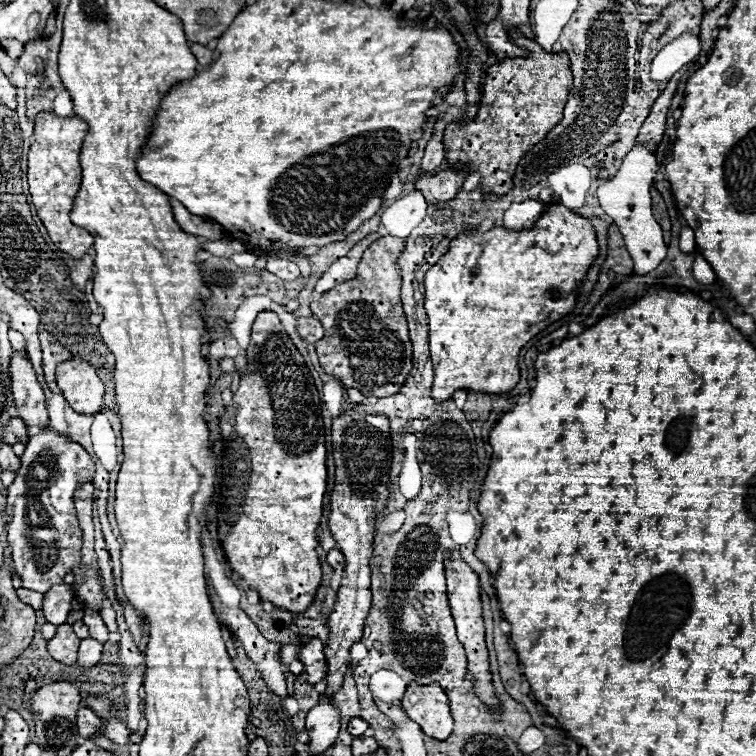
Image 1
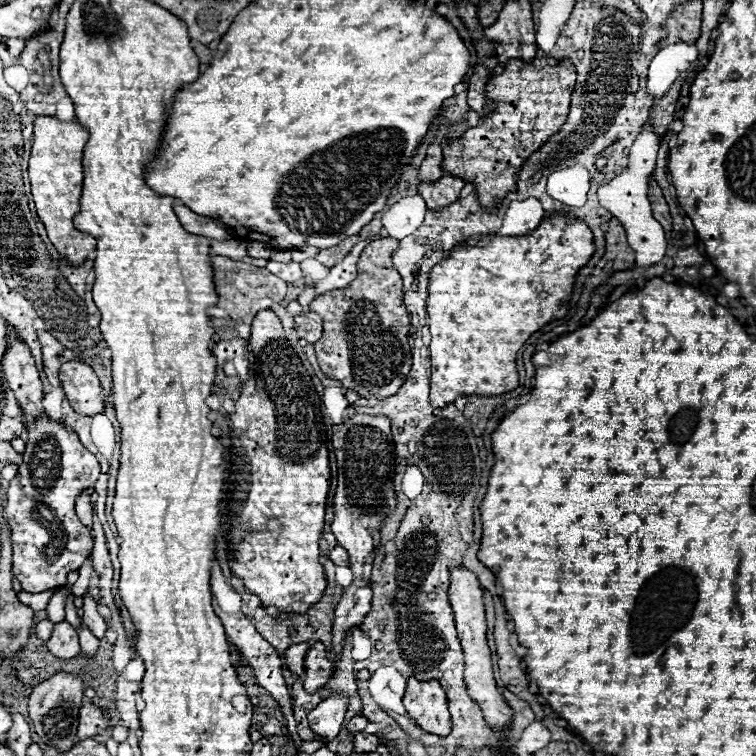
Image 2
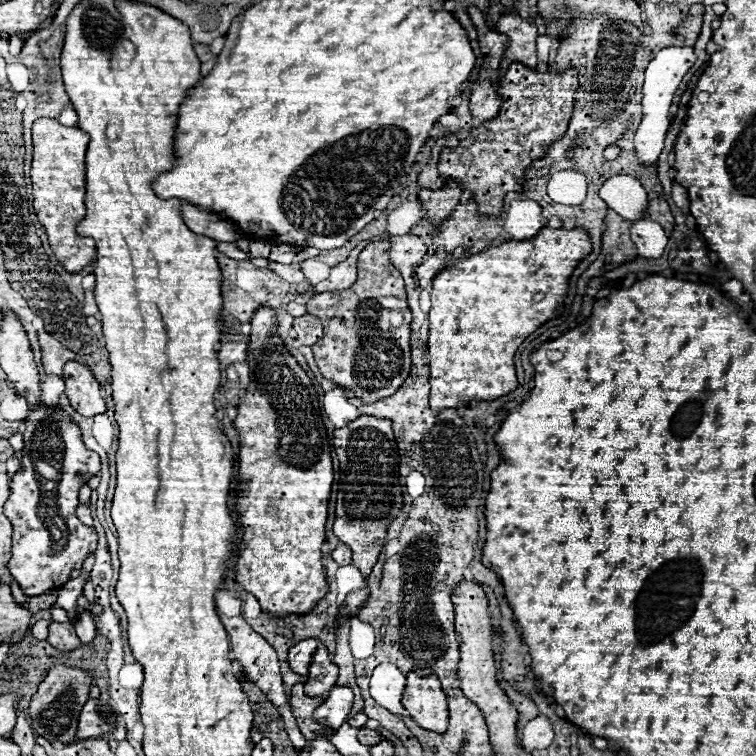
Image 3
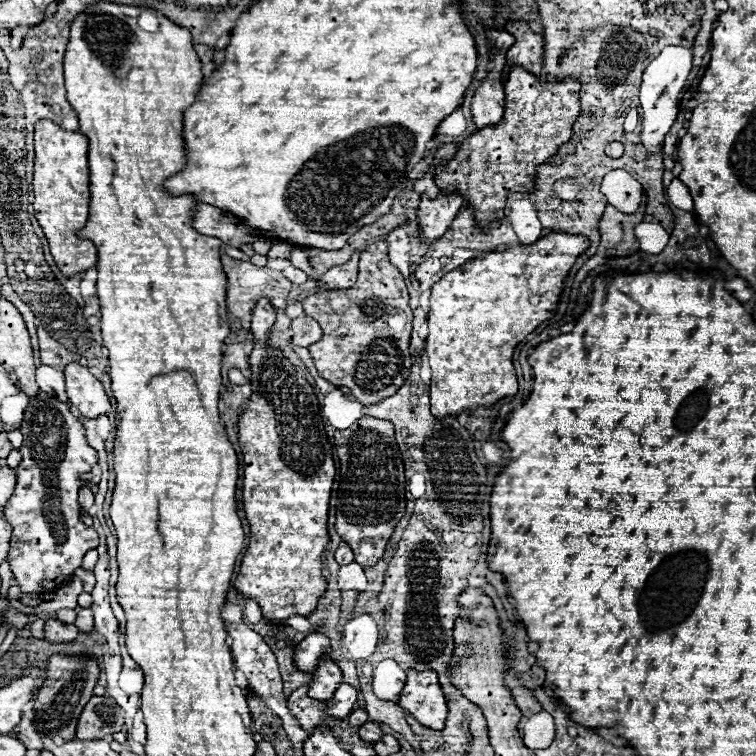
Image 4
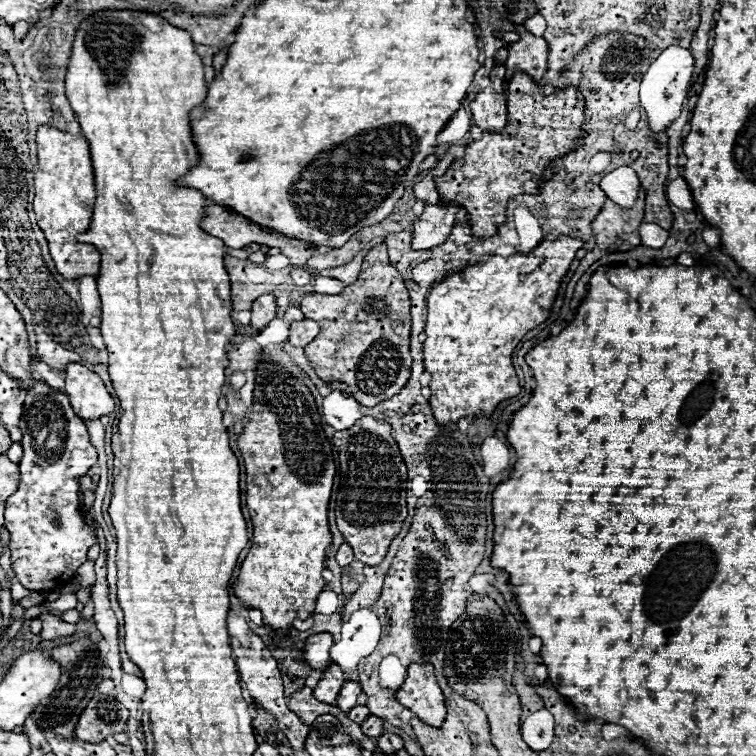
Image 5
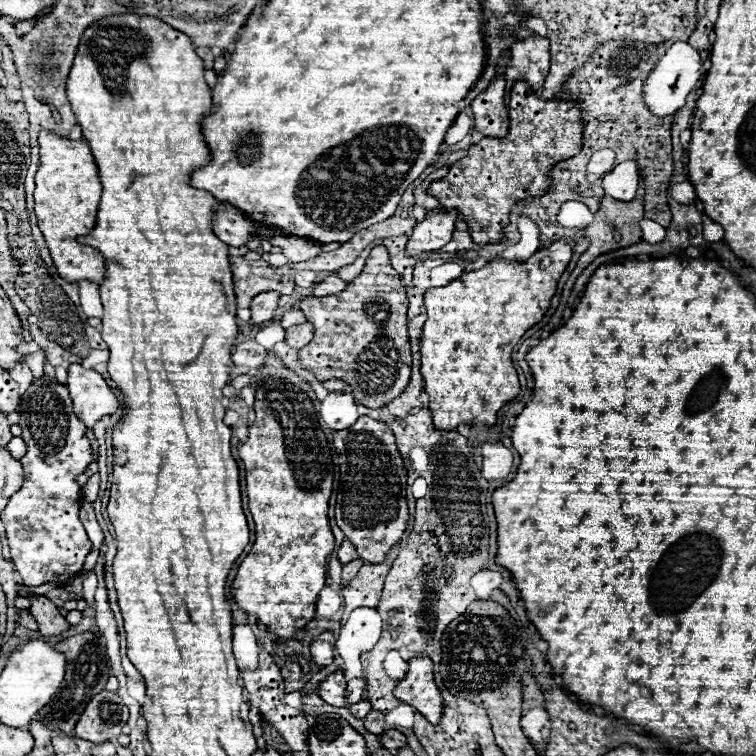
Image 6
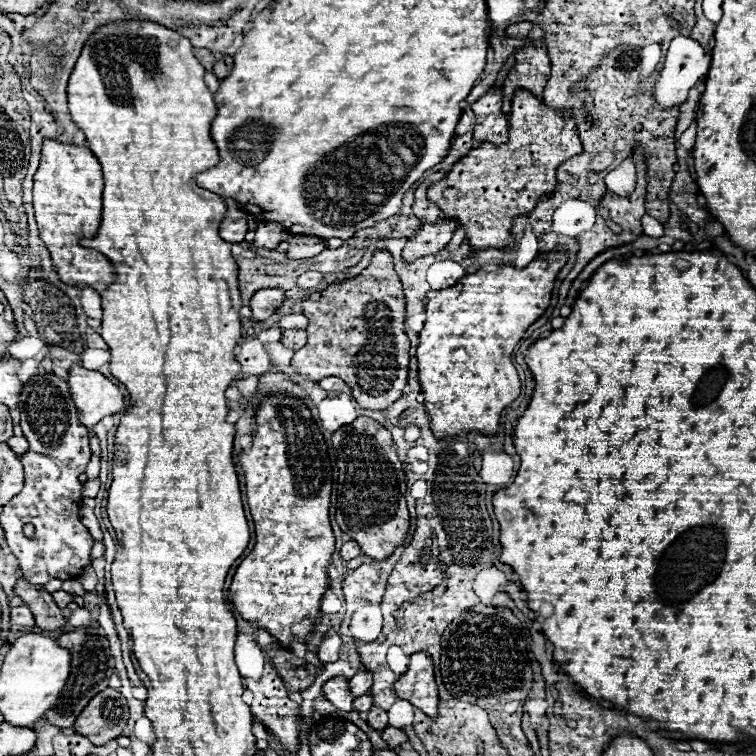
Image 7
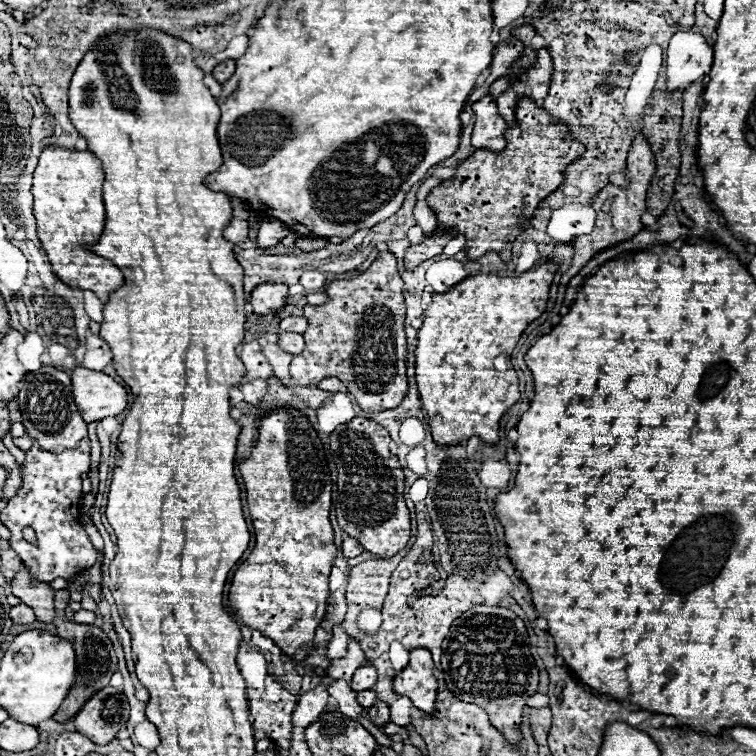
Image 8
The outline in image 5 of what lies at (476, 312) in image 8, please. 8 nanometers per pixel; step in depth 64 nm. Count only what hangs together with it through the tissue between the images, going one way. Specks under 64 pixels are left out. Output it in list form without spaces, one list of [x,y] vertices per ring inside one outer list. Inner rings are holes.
[[[570,236],[542,240],[530,254],[518,252],[510,258],[490,256],[482,266],[466,266],[462,272],[452,274],[430,288],[426,296],[428,320],[424,328],[424,368],[430,372],[430,408],[438,424],[454,424],[468,416],[492,416],[500,402],[520,394],[518,376],[512,366],[512,352],[526,332],[548,318],[560,280],[568,272],[574,254],[582,244],[582,240]]]

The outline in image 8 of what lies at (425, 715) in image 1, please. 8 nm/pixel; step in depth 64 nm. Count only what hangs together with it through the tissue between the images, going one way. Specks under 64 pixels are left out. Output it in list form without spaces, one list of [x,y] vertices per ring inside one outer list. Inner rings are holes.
[[[414,648],[410,650],[408,666],[400,670],[392,680],[396,694],[408,696],[416,708],[428,714],[434,712],[436,700],[436,678],[432,676],[432,670],[432,654],[424,648]]]

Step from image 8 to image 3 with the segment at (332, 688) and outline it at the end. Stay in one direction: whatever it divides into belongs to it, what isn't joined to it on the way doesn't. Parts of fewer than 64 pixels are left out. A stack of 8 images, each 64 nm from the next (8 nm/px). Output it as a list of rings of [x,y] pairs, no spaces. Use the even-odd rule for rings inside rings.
[[[320,646],[312,658],[308,682],[304,684],[304,690],[310,698],[320,698],[326,692],[330,692],[336,686],[338,678],[338,666],[330,660],[330,654],[324,646]]]

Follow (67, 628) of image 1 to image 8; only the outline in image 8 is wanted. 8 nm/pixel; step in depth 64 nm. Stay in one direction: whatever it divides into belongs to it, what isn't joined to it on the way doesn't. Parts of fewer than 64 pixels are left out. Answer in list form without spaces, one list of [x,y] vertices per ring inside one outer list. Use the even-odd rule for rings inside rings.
[[[20,566],[14,580],[10,582],[10,588],[14,596],[18,596],[36,612],[40,622],[54,622],[54,590],[50,584],[32,580],[28,568]]]

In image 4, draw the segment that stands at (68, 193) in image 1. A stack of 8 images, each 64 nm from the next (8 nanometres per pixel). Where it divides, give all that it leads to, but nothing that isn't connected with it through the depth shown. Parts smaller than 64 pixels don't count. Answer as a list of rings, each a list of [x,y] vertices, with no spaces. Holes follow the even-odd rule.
[[[40,120],[34,130],[34,144],[34,212],[48,238],[54,262],[64,276],[88,272],[98,262],[98,250],[92,242],[76,236],[78,230],[86,226],[90,208],[88,138],[80,132],[68,132],[50,120]]]

